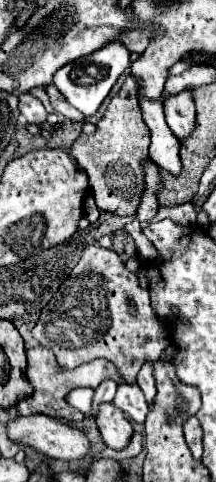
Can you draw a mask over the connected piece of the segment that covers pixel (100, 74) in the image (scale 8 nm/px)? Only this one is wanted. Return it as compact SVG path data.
M110 41L104 47L100 47L98 51L76 59L64 67L60 67L54 75L54 85L60 89L60 93L66 97L66 101L76 107L82 115L92 117L98 107L102 105L102 101L106 99L106 95L110 93L110 89L114 87L116 79L130 67L130 51L120 43L120 41Z

